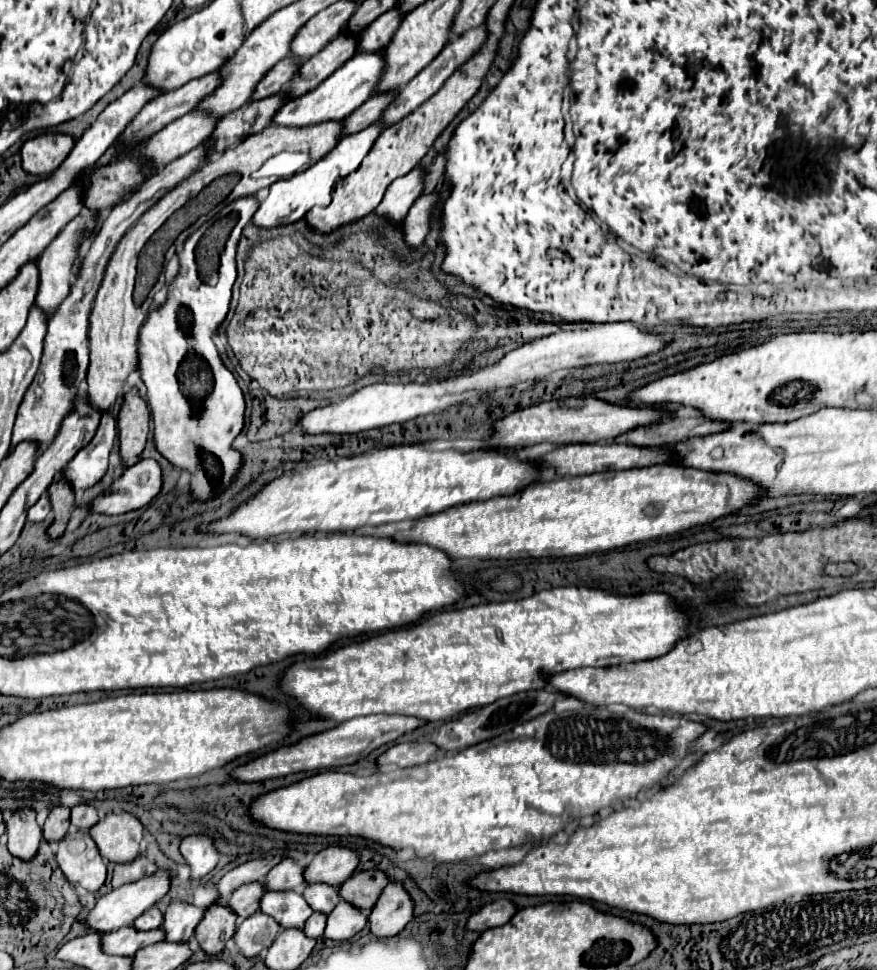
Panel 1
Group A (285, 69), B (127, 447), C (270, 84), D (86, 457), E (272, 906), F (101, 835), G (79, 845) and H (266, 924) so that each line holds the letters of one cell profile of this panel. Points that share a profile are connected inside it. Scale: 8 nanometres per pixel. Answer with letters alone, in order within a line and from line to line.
A C
B
D
E
F
G
H

